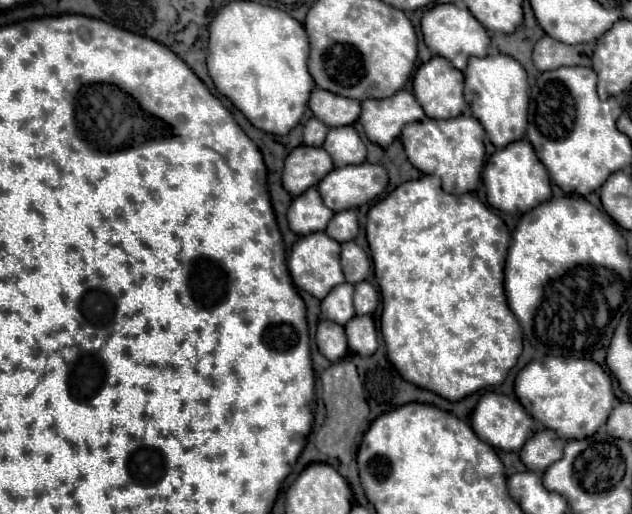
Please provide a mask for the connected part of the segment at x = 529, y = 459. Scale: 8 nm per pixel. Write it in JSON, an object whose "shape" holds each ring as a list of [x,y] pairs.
{"shape":[[[546,429],[538,431],[530,441],[526,441],[520,451],[520,459],[530,471],[544,473],[554,461],[562,457],[562,449],[564,441],[554,431]]]}

